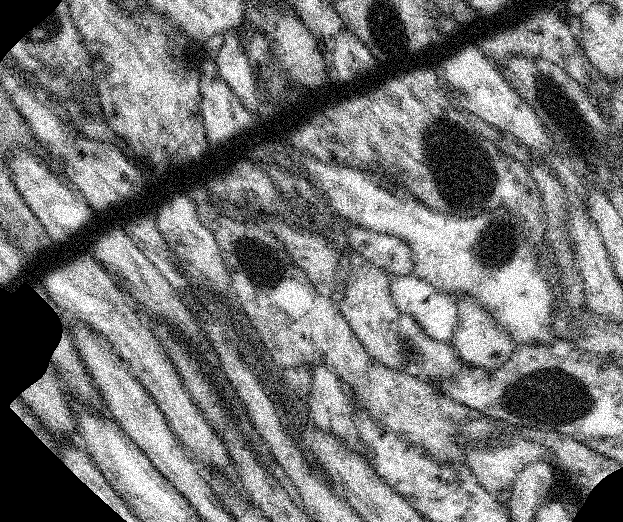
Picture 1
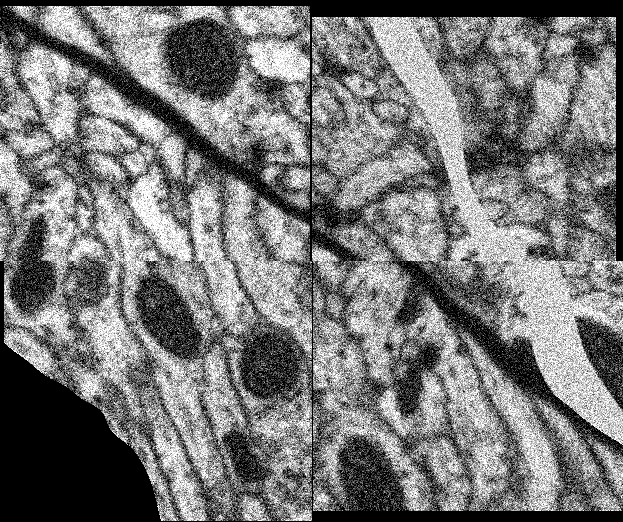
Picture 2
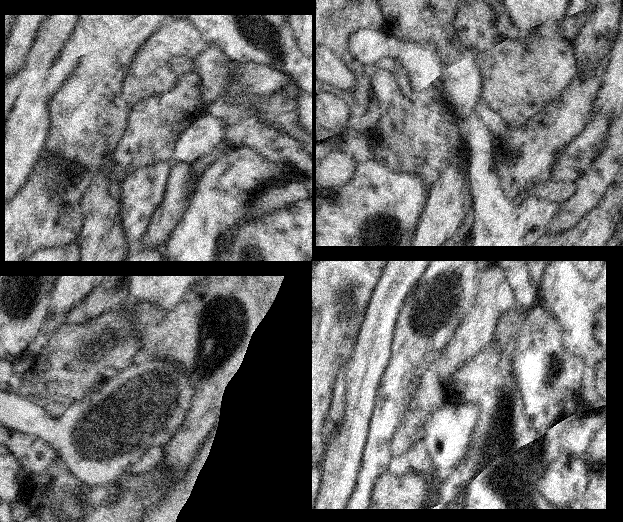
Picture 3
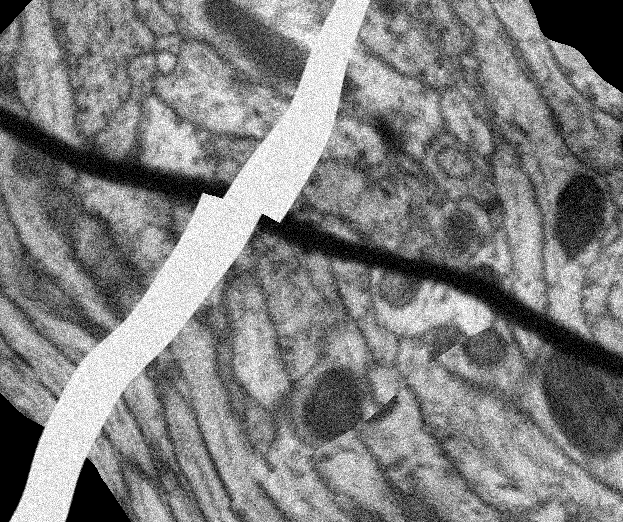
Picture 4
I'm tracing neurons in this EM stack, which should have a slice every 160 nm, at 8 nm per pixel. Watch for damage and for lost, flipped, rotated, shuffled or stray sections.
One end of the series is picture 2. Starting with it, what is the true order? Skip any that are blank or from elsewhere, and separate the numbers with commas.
2, 3, 4, 1

